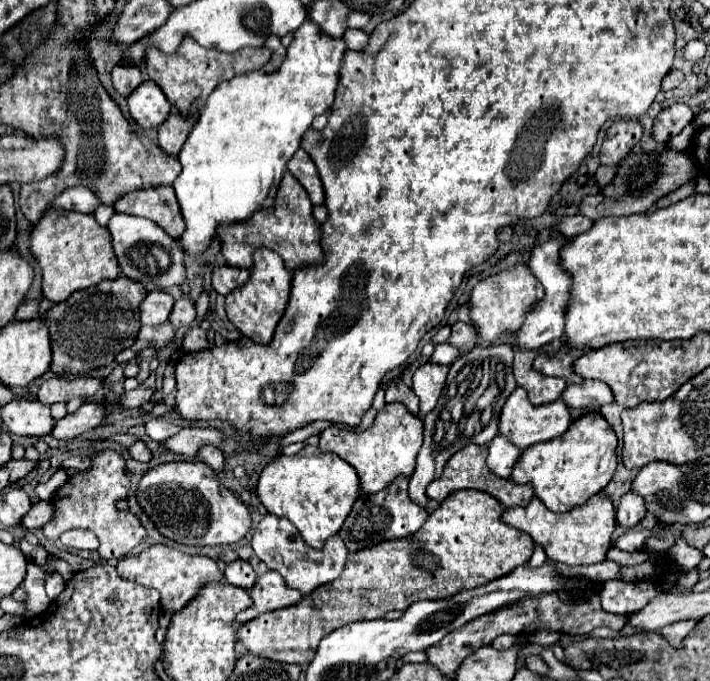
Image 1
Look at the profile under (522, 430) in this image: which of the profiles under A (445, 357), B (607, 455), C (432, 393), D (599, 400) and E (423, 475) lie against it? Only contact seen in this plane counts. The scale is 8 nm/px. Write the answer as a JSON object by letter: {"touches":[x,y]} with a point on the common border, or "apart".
{"A":"apart","B":{"touches":[549,439]},"C":"apart","D":{"touches":[564,402]},"E":{"touches":[502,408]}}

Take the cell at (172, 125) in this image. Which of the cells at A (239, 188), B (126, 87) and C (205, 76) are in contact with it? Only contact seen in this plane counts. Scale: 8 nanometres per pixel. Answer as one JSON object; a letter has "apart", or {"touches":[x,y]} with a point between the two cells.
{"A":{"touches":[185,141]},"B":"apart","C":{"touches":[179,111]}}

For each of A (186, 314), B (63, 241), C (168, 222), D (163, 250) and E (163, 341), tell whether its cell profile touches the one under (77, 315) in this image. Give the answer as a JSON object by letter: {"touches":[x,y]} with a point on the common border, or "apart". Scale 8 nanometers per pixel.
{"A":"apart","B":{"touches":[87,288]},"C":"apart","D":{"touches":[134,279]},"E":{"touches":[130,346]}}

